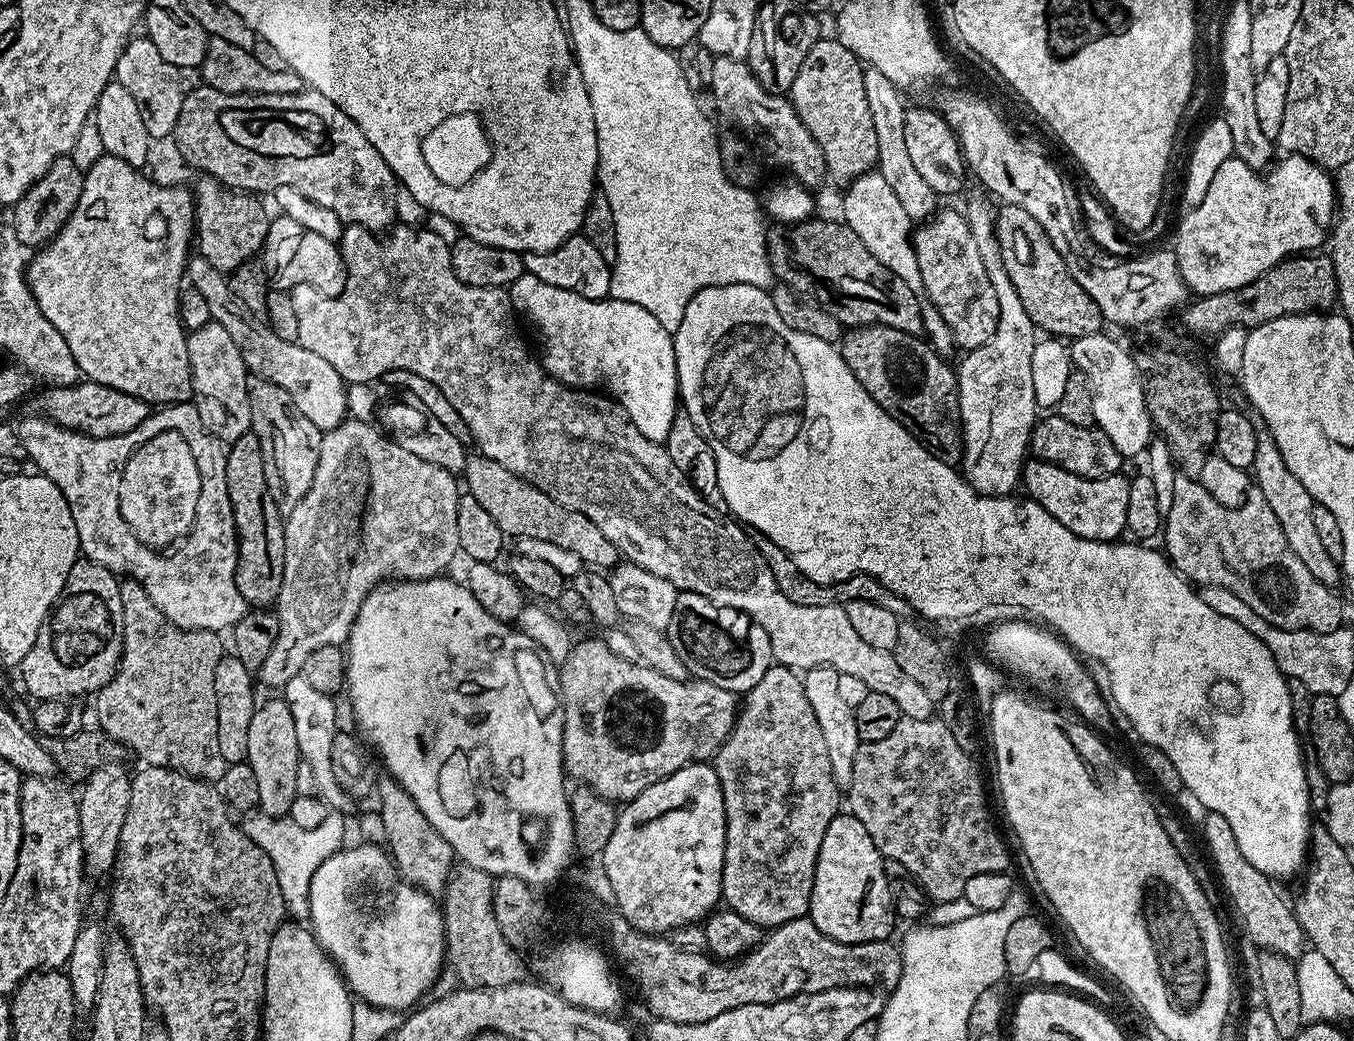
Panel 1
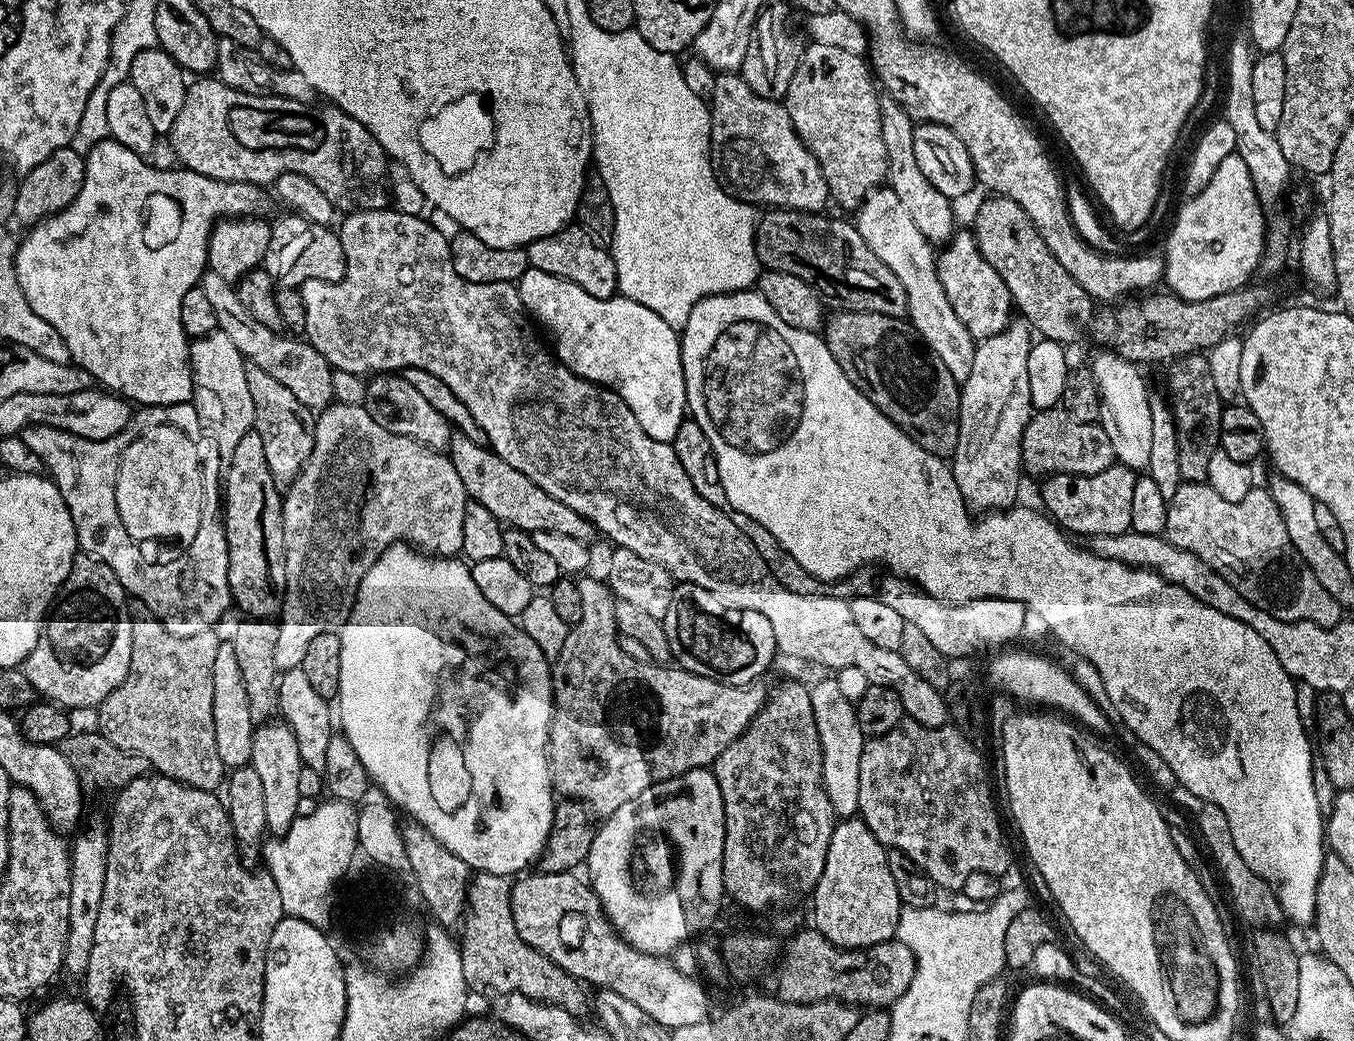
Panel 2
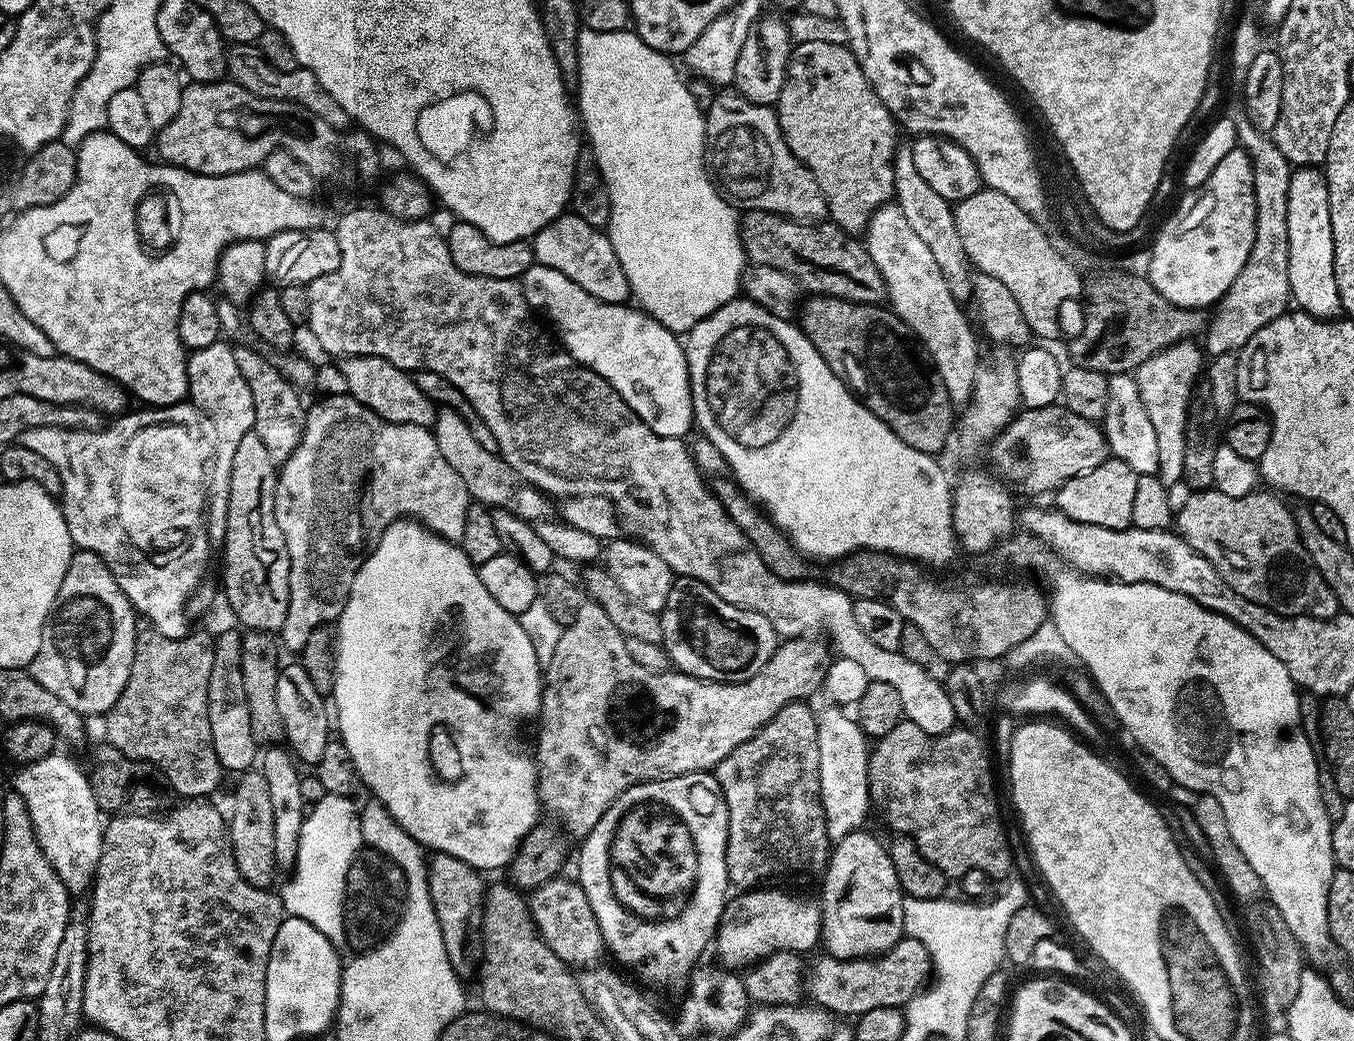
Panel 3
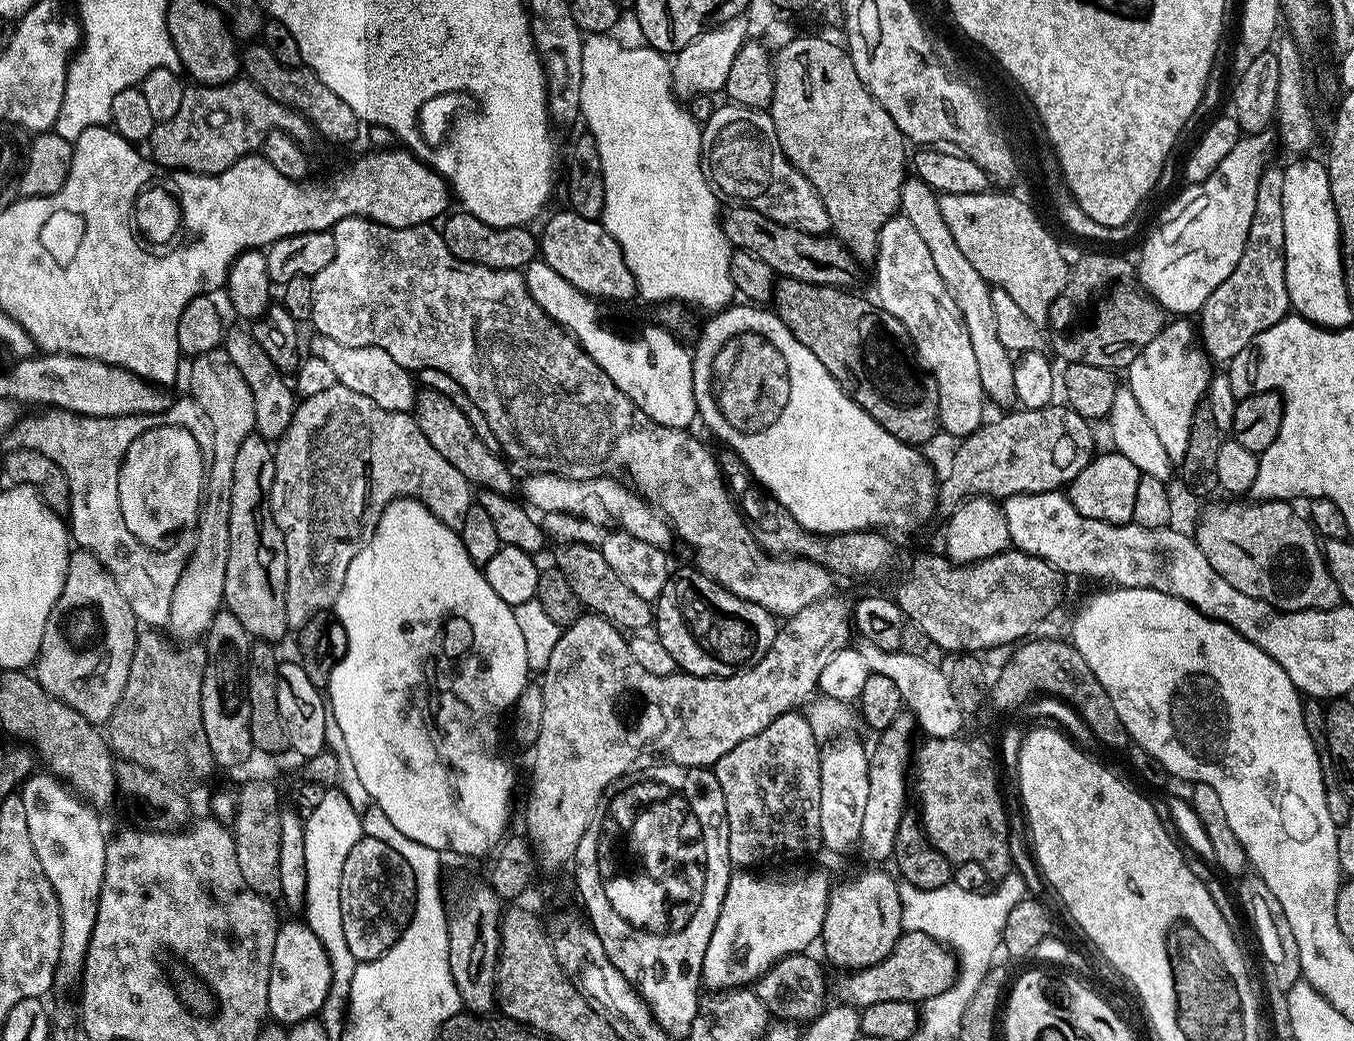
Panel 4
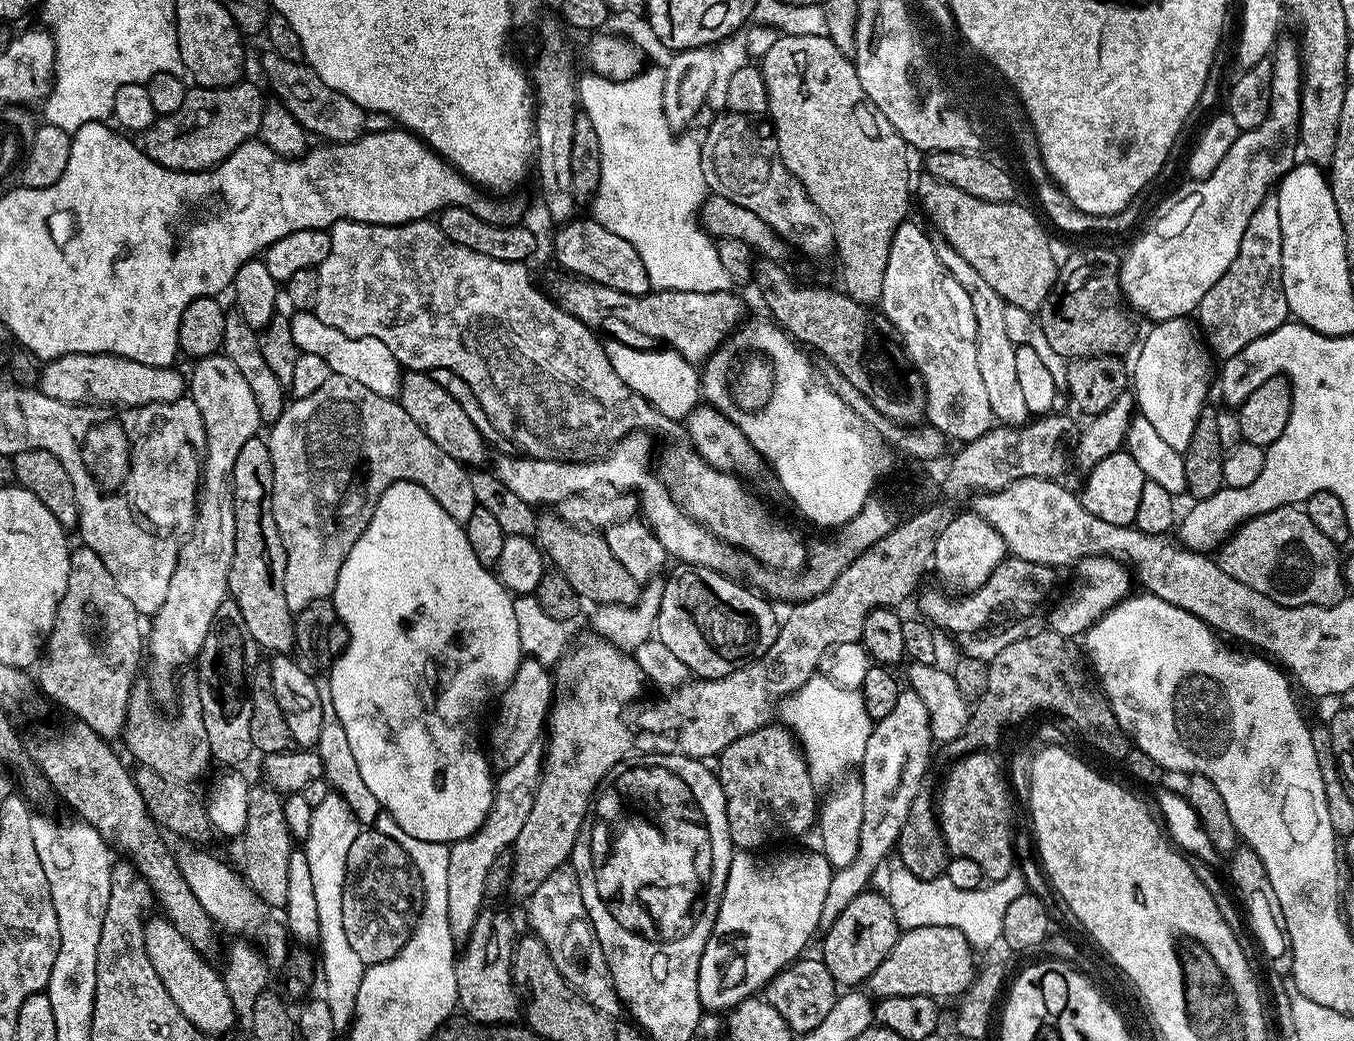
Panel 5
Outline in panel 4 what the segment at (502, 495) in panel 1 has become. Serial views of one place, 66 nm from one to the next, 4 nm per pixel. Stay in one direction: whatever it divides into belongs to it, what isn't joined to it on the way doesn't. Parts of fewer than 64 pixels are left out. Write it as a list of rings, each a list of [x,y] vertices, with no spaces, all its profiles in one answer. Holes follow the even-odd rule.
[[[423,389],[417,395],[414,415],[419,422],[419,428],[434,446],[434,450],[466,477],[470,484],[485,491],[504,495],[511,495],[514,492],[514,476],[511,472],[513,469],[501,455],[489,450],[475,433],[466,414],[463,414],[454,402],[450,402],[441,392]]]

